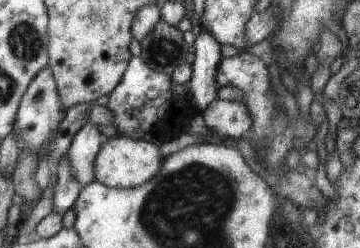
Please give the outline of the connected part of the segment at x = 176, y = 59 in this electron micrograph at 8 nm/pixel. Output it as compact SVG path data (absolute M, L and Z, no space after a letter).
M158 20L152 32L139 40L140 58L150 67L170 76L172 71L189 60L189 45L182 39L182 32L176 26Z

